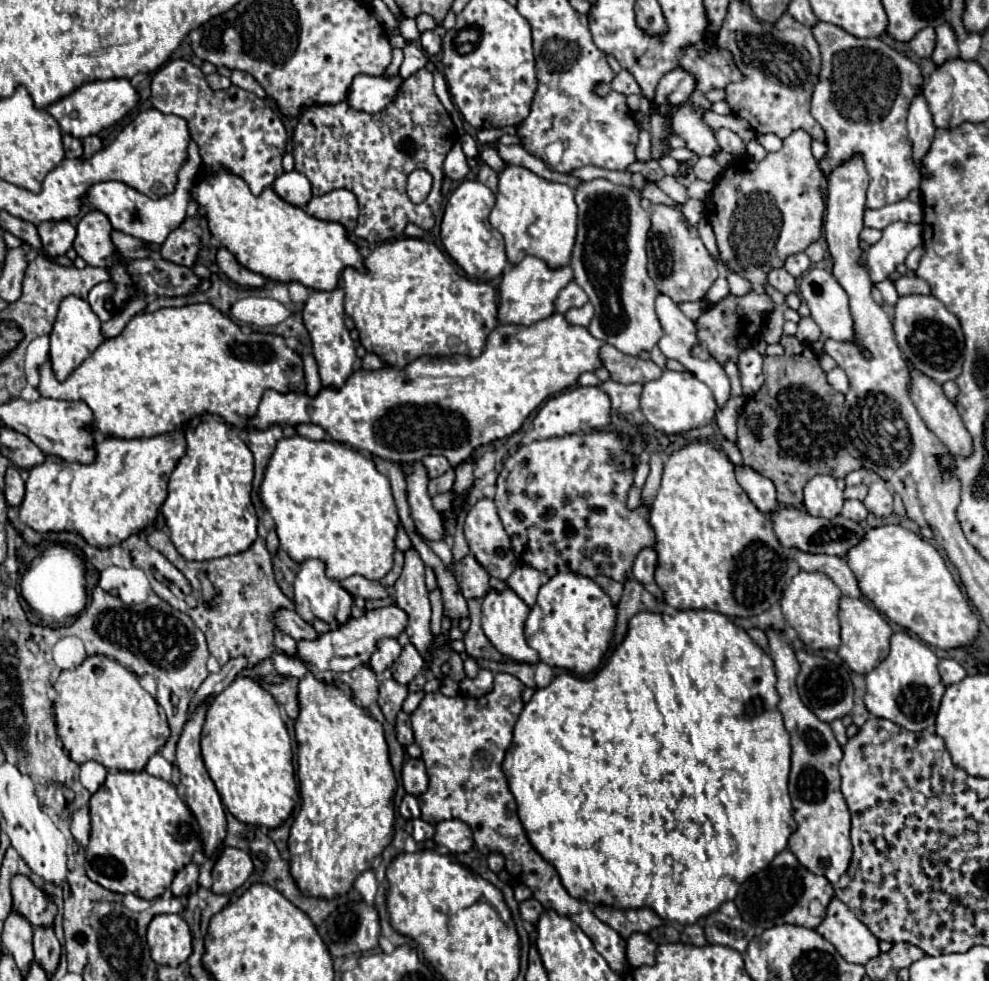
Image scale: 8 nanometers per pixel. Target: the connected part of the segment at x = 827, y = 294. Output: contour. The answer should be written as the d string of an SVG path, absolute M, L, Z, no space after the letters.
M811 268L801 276L801 296L819 324L825 338L851 340L853 324L847 306L847 294L829 270Z

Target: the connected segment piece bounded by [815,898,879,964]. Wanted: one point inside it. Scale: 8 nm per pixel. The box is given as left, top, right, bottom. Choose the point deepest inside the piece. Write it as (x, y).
(851, 937)

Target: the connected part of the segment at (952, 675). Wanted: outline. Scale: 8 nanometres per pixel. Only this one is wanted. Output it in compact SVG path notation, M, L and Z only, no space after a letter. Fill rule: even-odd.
M951 658L941 660L939 672L941 672L941 678L943 678L943 682L945 682L947 686L949 686L949 684L955 684L955 682L961 682L961 680L967 676L965 668L963 668L959 662L951 660Z

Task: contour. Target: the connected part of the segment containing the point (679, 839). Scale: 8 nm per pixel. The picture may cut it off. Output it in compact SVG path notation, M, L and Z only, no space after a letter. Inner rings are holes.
M679 610L677 614L659 614L659 612L639 612L629 620L629 628L627 634L623 638L623 642L613 650L613 654L609 656L607 664L601 668L601 672L595 672L589 678L583 676L573 676L573 674L559 674L553 678L553 682L545 688L537 688L533 692L533 698L529 700L529 704L523 708L515 730L513 730L513 746L507 750L505 760L503 760L503 772L507 776L509 782L509 790L515 796L517 802L517 814L521 818L521 824L527 832L527 838L531 842L531 846L559 872L563 886L567 888L567 892L575 898L593 902L593 904L611 904L615 908L651 908L657 912L657 916L661 916L663 920L669 922L679 922L679 924L695 924L701 916L707 916L711 912L715 912L723 902L729 902L737 896L739 886L753 876L755 872L763 870L789 842L789 836L795 832L797 824L793 820L791 814L791 800L789 800L789 792L787 792L787 778L789 778L789 768L791 768L791 734L787 732L785 724L783 724L783 714L779 712L779 694L775 690L775 670L773 670L773 662L769 658L769 654L757 646L749 634L735 626L727 616L719 614L719 612L711 612L711 610Z

